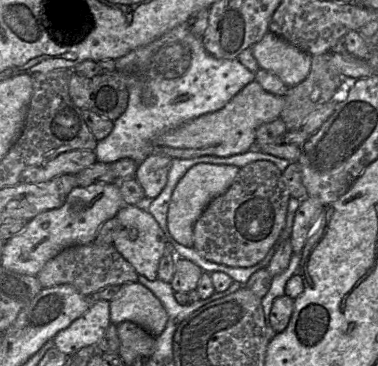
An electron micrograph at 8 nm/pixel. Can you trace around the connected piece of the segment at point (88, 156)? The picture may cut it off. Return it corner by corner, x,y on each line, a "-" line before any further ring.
73,150
62,153
43,165
21,172
18,183
39,184
61,175
76,175
96,162
94,151

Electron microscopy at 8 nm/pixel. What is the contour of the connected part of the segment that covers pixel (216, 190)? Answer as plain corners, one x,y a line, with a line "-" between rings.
199,163
191,167
174,188
168,208
167,226
173,238
184,246
193,246
193,226
210,201
224,193
236,178
239,169
234,165

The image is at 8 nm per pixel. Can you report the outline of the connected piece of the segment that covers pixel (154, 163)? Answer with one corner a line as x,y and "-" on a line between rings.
153,153
138,165
134,178
143,189
146,200
155,198
167,182
171,157

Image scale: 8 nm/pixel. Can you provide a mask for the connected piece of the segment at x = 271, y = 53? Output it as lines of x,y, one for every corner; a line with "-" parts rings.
268,32
251,48
260,68
276,75
290,88
309,75
312,55
272,32

